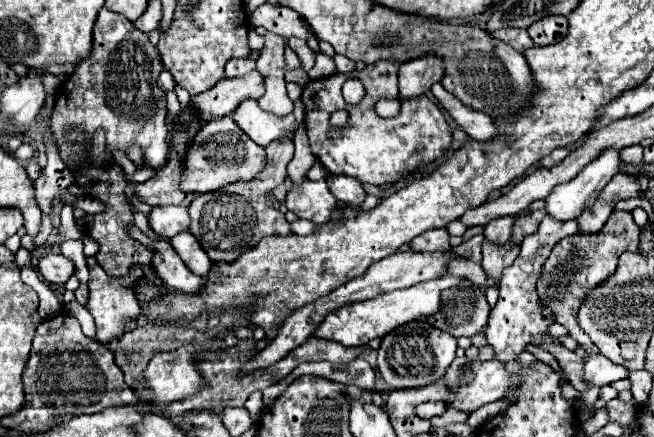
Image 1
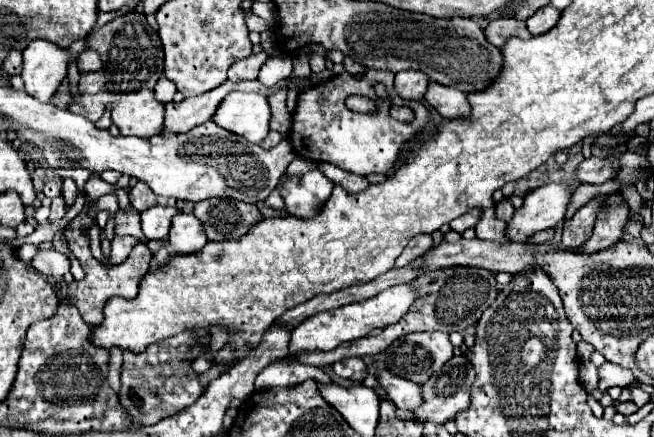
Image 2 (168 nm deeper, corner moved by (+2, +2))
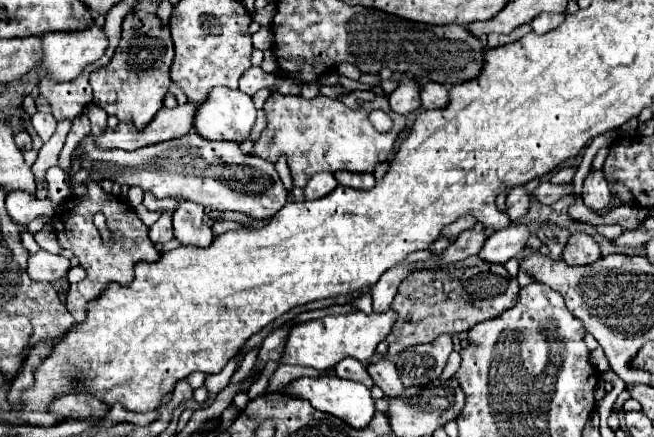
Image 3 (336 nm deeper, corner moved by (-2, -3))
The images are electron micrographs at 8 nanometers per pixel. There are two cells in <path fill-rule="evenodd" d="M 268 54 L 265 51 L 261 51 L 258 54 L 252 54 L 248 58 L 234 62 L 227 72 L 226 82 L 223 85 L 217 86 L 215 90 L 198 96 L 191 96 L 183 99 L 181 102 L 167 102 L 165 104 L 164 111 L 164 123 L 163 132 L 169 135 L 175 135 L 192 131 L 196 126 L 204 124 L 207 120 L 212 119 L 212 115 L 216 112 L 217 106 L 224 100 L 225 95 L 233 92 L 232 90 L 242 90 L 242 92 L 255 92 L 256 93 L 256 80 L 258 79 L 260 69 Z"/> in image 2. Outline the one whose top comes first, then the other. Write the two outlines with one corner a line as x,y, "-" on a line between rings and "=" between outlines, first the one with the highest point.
261,51
258,54
252,54
248,58
234,62
228,69
227,79
234,83
257,80
260,69
262,69
267,58
268,54
=
228,79
215,90
191,96
181,102
167,102
164,111
163,132
175,135
192,131
196,126
212,119
217,106
232,90
256,93
256,80
234,83

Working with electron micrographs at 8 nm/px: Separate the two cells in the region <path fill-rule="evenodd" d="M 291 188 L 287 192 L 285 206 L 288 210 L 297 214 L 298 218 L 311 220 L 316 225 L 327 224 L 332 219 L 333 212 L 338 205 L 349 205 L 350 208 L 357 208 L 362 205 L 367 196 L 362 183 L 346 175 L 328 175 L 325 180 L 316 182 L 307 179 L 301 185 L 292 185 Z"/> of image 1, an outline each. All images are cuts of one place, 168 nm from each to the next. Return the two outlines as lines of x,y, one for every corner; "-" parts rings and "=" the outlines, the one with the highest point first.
328,175
325,178
326,185
340,205
349,205
350,208
357,208
366,199
367,193
359,180
346,175
=
307,179
301,185
292,185
291,188
287,192
285,206
297,214
298,218
311,220
316,225
327,224
336,207
340,205
325,180
313,182

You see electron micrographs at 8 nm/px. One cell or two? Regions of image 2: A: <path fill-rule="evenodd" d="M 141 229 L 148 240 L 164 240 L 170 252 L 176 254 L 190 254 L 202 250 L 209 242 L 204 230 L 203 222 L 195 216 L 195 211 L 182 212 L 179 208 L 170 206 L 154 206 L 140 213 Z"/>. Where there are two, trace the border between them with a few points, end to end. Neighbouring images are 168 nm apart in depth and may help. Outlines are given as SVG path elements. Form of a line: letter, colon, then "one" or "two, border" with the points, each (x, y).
A: two, border (180, 210), (171, 218), (167, 240)

